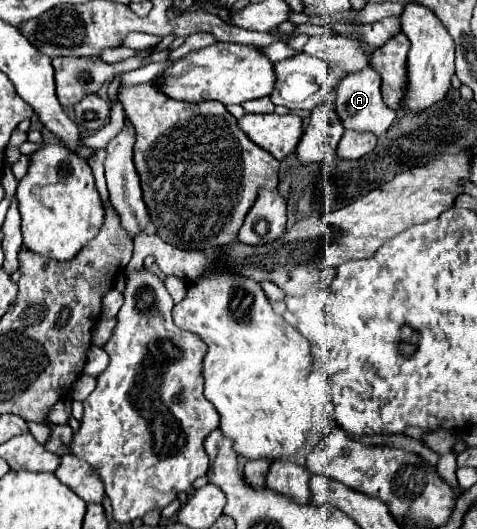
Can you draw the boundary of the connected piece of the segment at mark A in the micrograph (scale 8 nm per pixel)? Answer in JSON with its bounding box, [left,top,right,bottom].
[335,65,395,135]

